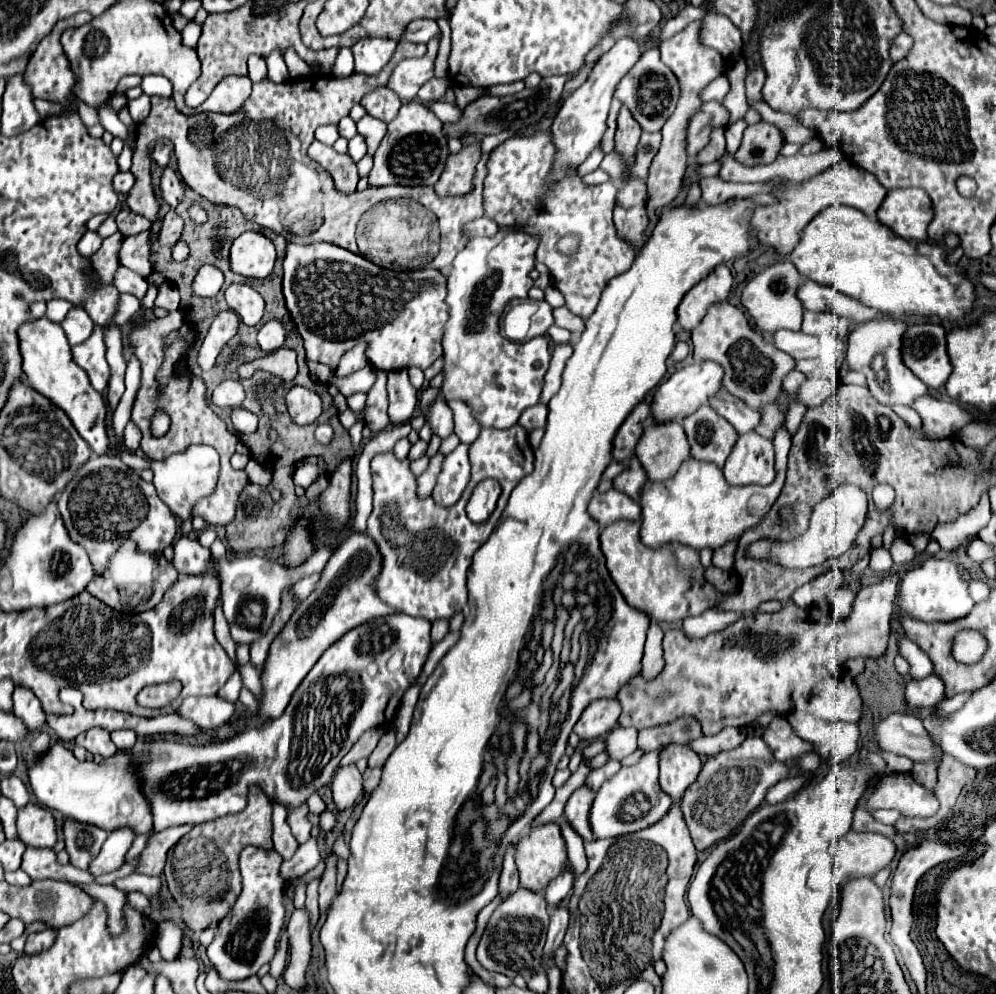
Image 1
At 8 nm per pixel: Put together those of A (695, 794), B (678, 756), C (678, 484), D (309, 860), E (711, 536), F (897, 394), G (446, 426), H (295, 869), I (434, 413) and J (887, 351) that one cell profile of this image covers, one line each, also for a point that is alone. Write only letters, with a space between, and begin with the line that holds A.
A
B
C E
D H
F J
G I

